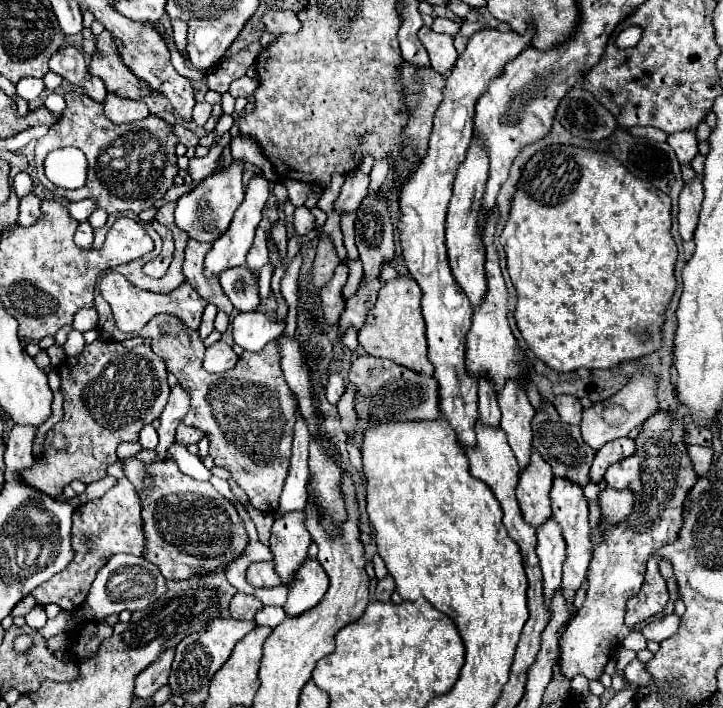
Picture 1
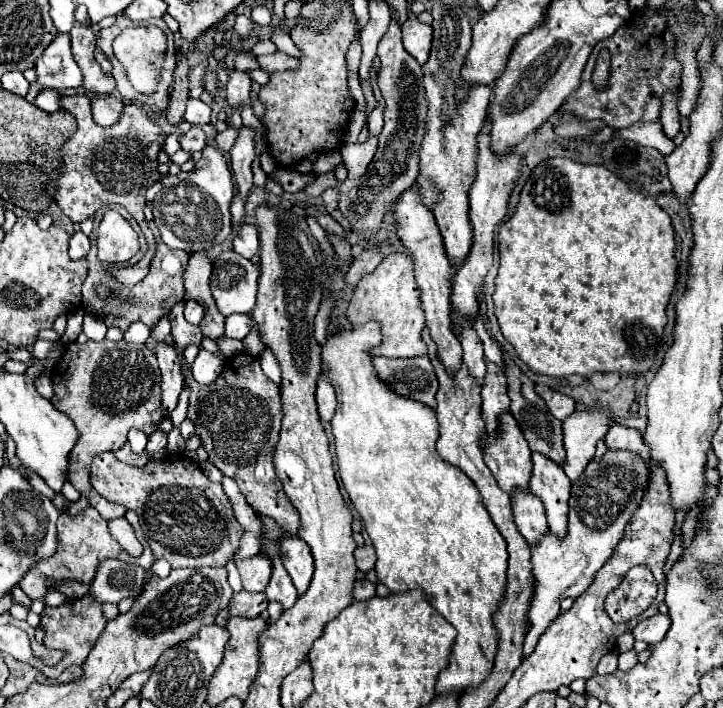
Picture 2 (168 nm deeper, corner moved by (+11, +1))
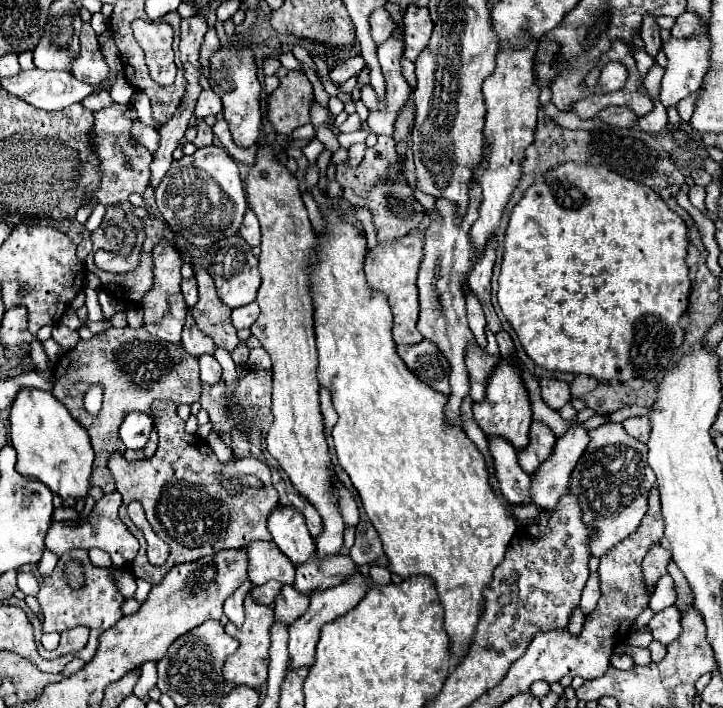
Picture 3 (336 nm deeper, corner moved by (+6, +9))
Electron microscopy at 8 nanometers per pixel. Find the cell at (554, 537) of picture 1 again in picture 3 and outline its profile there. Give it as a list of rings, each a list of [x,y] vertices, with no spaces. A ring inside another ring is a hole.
[[[487,437],[489,453],[493,457],[495,479],[499,481],[501,493],[513,505],[527,505],[529,503],[529,485],[531,477],[519,467],[517,453],[509,441],[501,441],[501,437]]]

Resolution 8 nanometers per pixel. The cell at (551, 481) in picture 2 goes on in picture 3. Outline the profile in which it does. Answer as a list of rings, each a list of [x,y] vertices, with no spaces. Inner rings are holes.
[[[531,421],[529,445],[525,449],[521,449],[521,453],[517,455],[521,469],[525,473],[533,473],[539,467],[539,463],[551,455],[553,443],[555,443],[553,431],[547,425],[543,425],[541,421]]]

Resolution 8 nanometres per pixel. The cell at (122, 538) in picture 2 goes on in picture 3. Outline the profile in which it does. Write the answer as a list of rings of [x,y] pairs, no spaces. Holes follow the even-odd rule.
[[[155,401],[155,431],[159,435],[157,453],[151,459],[143,461],[125,461],[123,455],[115,453],[109,459],[109,469],[113,473],[113,481],[117,491],[122,495],[119,517],[125,527],[139,539],[139,553],[131,563],[131,573],[139,579],[149,581],[151,585],[161,583],[167,571],[149,571],[151,565],[145,557],[146,541],[143,533],[133,525],[127,515],[127,507],[132,501],[139,501],[145,509],[147,521],[153,531],[171,547],[171,555],[165,563],[167,569],[179,563],[195,561],[205,555],[213,555],[221,549],[243,549],[253,541],[271,541],[271,533],[267,529],[267,515],[277,507],[277,491],[271,485],[269,467],[255,459],[233,459],[229,463],[221,463],[205,439],[199,435],[185,433],[185,421],[177,415],[177,403],[173,401]],[[217,473],[223,475],[267,475],[265,489],[247,489],[237,495],[229,495],[225,487],[217,481]]]

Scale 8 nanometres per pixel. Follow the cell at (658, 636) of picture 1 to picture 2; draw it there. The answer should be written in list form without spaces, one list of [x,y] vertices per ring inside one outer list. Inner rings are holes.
[[[654,615],[654,617],[648,617],[644,621],[640,621],[634,629],[632,629],[632,635],[634,637],[640,637],[640,641],[644,643],[656,643],[660,639],[664,639],[666,631],[670,629],[670,617],[668,615]]]

